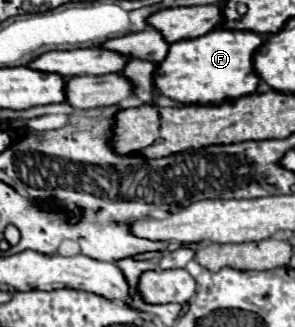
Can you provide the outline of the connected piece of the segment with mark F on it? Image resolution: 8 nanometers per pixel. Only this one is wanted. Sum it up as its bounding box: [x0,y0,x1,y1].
[154,30,262,106]

